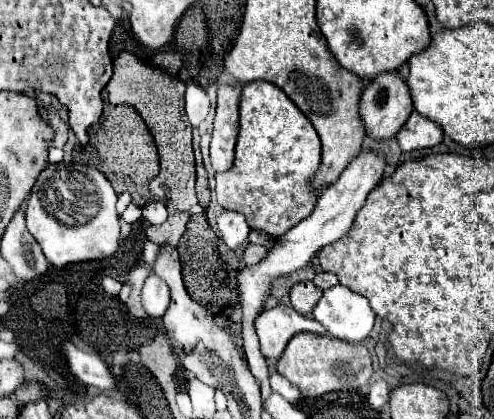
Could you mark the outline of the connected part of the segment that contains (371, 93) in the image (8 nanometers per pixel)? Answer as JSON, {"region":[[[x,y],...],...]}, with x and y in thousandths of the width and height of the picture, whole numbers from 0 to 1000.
{"region":[[[806,167],[773,172],[773,177],[757,181],[749,191],[749,200],[733,220],[729,277],[733,277],[737,296],[741,296],[741,315],[753,329],[761,329],[761,334],[802,325],[802,315],[810,310],[810,301],[818,301],[818,291],[822,291],[822,282],[830,277],[834,263],[838,263],[838,253],[834,253],[826,200],[814,191],[814,181],[810,181]]]}

